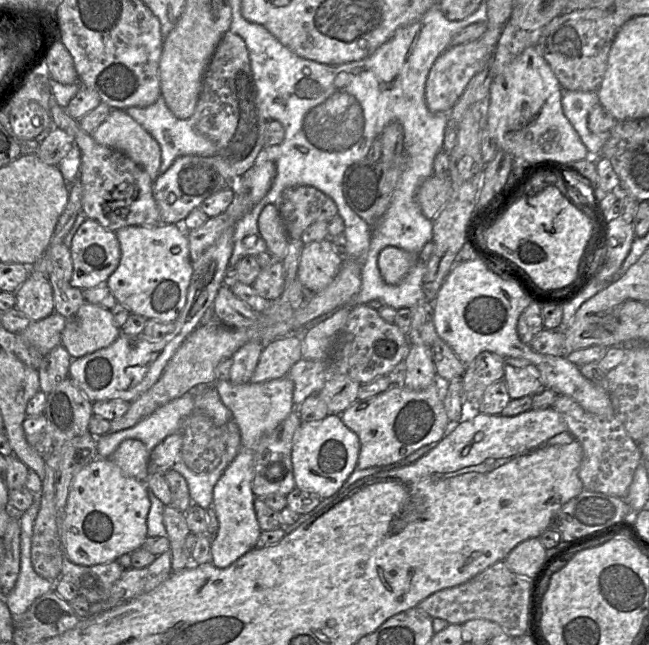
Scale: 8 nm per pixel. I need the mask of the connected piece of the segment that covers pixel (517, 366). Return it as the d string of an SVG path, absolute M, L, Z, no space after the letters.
M523 358L504 360L504 381L511 399L533 396L542 391L544 385L539 370L530 361Z

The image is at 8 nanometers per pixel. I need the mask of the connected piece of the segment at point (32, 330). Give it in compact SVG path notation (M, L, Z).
M54 312L42 320L32 321L18 334L29 347L45 356L61 344L61 334L66 320L64 316Z

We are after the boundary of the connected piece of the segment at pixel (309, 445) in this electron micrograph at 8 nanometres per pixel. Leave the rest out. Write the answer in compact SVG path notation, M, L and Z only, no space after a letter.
M329 414L321 421L302 423L292 447L292 466L296 487L328 498L339 491L357 468L360 440L344 425L340 415Z

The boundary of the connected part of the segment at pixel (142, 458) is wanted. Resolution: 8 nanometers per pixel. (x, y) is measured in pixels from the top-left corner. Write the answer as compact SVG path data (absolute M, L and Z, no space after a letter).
M125 439L119 444L109 459L127 475L146 482L149 473L149 457L150 451L142 441Z

